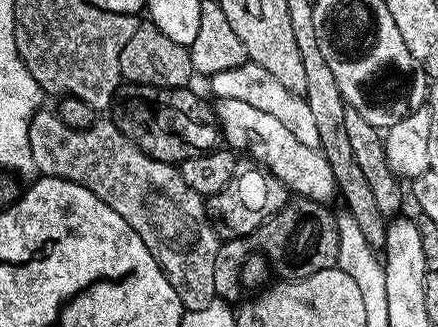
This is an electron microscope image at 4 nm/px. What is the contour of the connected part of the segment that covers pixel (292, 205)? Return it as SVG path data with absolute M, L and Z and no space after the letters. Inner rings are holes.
M290 197L276 214L261 223L251 235L219 242L212 276L212 281L216 284L215 296L231 305L239 302L238 294L243 294L244 291L240 281L240 267L244 265L247 257L255 252L265 255L270 260L273 274L282 281L312 277L312 273L337 267L340 253L338 220L335 212L330 212L330 209L325 203Z

